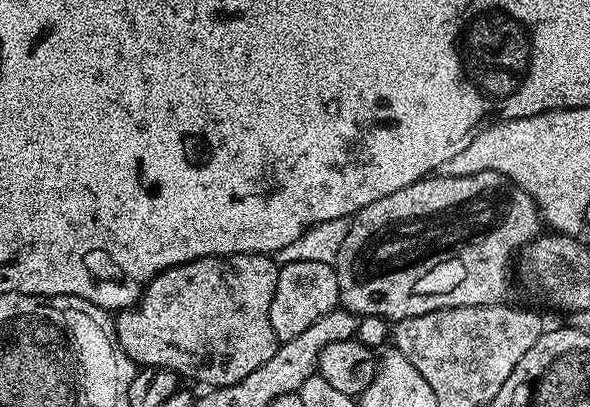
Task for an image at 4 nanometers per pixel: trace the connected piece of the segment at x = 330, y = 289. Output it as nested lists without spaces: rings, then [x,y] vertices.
[[[321,261],[284,262],[279,268],[273,305],[269,305],[269,325],[273,325],[273,333],[280,343],[288,343],[293,341],[293,337],[301,337],[309,325],[317,325],[321,317],[339,306],[337,273],[332,264]]]

